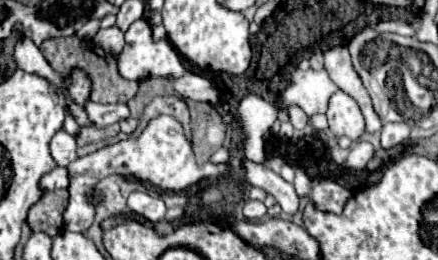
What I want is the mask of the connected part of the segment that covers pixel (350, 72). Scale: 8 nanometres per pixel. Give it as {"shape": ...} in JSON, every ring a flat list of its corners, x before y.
{"shape":[[338,46,337,48,333,48,333,50,331,48,326,51,324,53,324,67,335,85,341,91,345,91,347,95,351,95,359,103,361,113,365,117,367,133,381,131,383,123,377,117,377,113,373,113,373,105,369,101,369,93,365,91,365,87,361,83,361,77,353,69,351,56,349,51,347,51,347,47]]}

